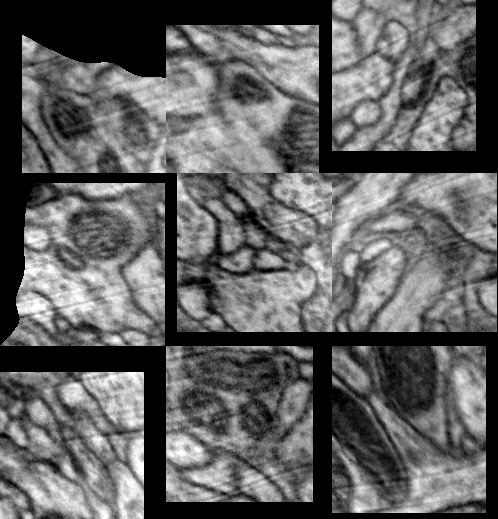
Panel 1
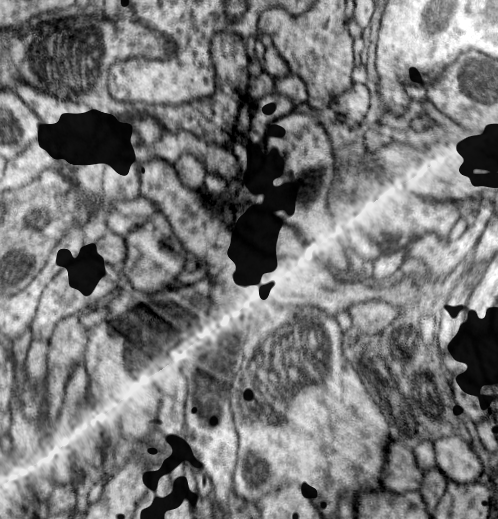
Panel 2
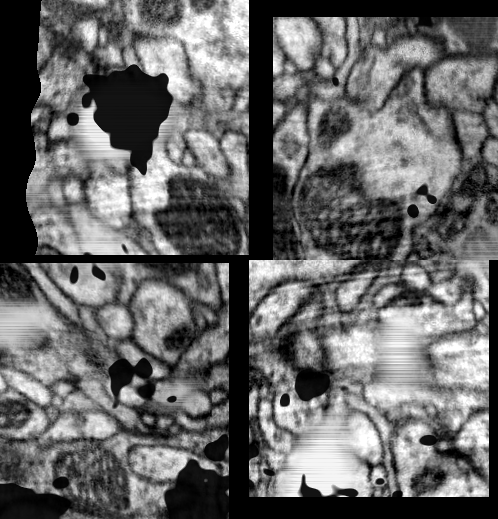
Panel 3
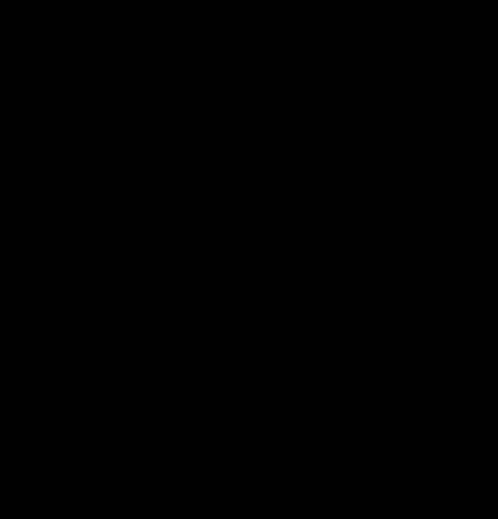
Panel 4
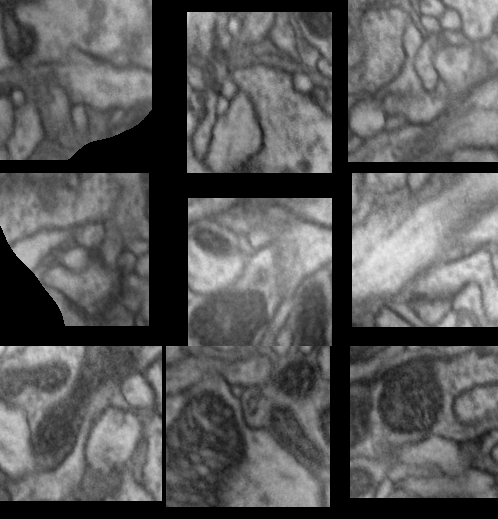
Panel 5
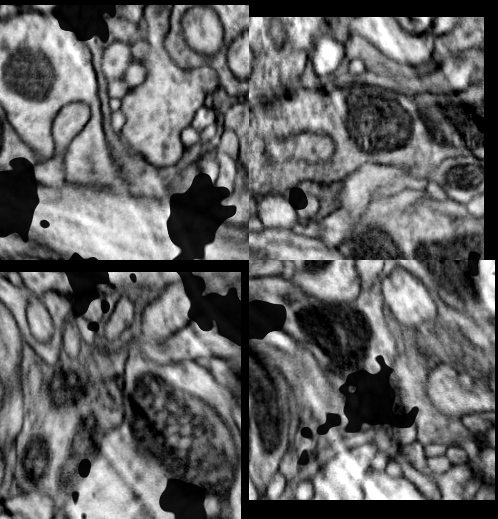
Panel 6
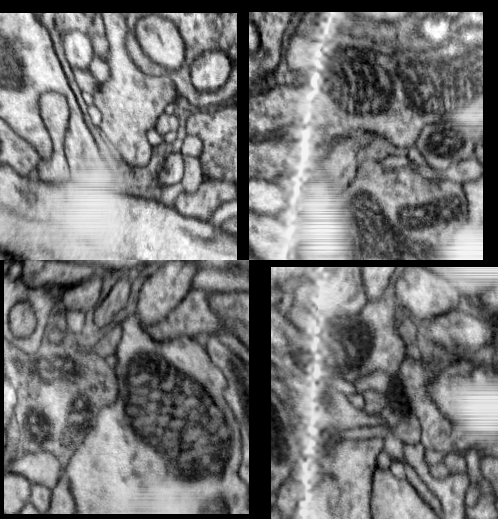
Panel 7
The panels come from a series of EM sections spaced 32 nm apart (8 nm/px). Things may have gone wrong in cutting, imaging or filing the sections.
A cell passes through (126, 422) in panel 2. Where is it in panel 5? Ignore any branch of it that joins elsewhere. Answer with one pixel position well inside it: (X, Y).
(258, 19)

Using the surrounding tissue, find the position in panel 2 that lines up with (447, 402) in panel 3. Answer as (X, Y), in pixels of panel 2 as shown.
(435, 129)

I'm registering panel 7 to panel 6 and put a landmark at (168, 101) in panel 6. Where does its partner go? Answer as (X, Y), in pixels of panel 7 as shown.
(133, 103)

